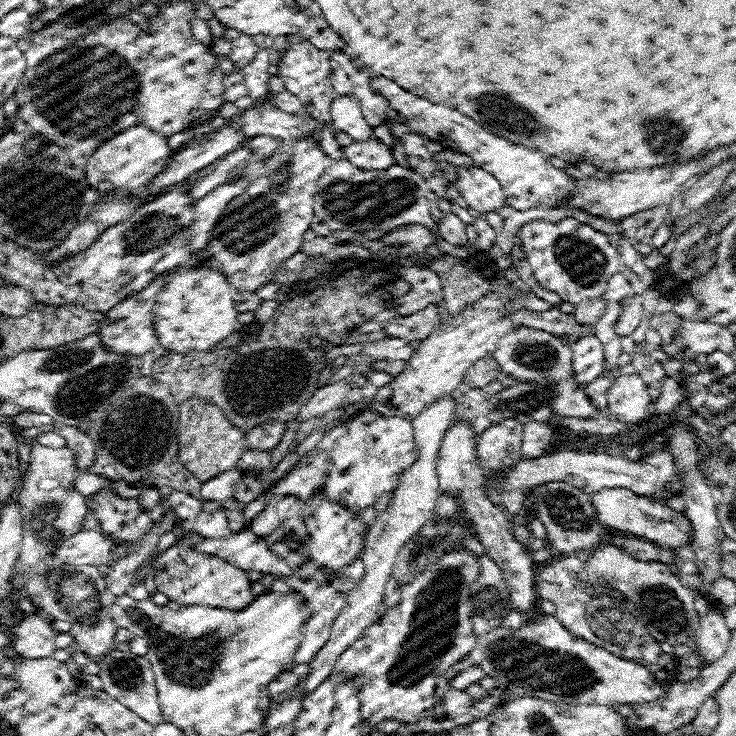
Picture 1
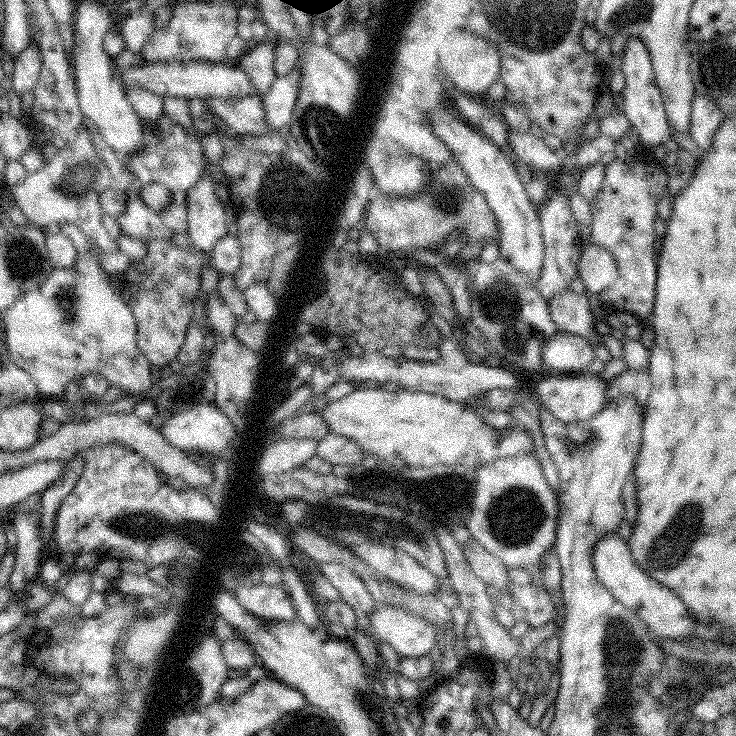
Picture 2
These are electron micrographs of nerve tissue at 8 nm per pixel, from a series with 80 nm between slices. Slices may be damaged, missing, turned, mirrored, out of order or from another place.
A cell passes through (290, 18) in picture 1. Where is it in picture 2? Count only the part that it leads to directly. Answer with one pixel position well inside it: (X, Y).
(644, 107)

